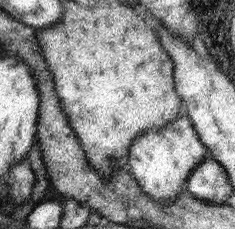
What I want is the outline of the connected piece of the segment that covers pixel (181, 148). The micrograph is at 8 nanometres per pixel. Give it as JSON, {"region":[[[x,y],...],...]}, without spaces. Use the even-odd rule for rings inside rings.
{"region":[[[182,114],[162,129],[140,135],[130,145],[128,171],[144,194],[163,204],[179,198],[191,172],[208,156],[209,150],[200,141],[190,117]]]}

